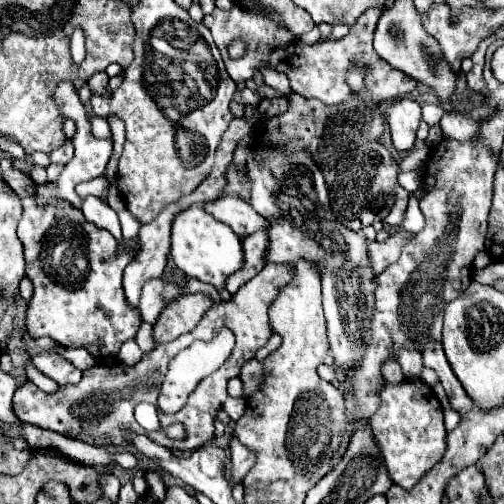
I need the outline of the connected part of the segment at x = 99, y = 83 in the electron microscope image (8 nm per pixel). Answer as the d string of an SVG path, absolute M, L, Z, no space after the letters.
M98 72L98 74L94 74L94 76L88 80L88 88L92 90L92 94L98 94L98 96L102 96L102 98L110 98L110 92L106 90L108 80L110 80L108 74Z

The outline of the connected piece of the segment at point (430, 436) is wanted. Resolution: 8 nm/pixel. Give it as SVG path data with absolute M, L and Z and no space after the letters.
M408 378L398 386L386 384L380 392L382 404L372 416L372 432L386 460L388 474L394 484L410 490L426 470L440 462L446 450L446 428L442 408L430 386L418 378Z

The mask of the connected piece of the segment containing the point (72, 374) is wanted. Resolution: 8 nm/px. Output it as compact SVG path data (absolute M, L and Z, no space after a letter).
M40 354L40 356L34 356L32 362L38 366L38 370L42 370L52 380L56 380L60 386L70 382L72 384L80 382L82 378L82 372L60 354Z

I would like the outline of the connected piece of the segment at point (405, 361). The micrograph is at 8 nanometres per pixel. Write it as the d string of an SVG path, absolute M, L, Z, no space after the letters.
M404 350L404 352L400 354L398 362L400 362L400 366L402 366L404 376L420 376L420 372L422 372L422 368L424 368L424 364L422 364L422 354L418 354L418 352L408 352L408 350Z

